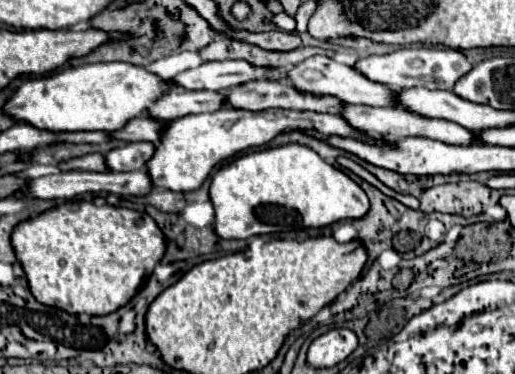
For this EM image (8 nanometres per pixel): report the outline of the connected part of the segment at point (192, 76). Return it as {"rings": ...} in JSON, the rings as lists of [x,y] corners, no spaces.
{"rings":[[[209,61],[199,65],[197,69],[187,69],[175,75],[173,79],[169,79],[169,83],[191,91],[225,91],[233,85],[261,79],[267,71],[275,69],[257,69],[247,61]]]}

